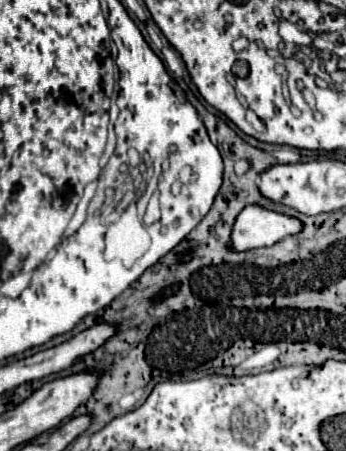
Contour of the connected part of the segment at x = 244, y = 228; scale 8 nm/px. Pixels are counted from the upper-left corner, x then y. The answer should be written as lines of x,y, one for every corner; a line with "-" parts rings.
248,204
240,214
232,230
234,250
252,250
274,246
286,236
300,234
304,224
288,214
262,208
258,204

